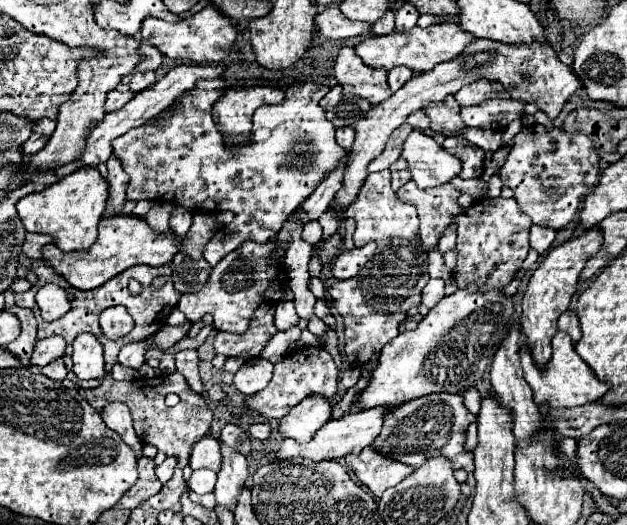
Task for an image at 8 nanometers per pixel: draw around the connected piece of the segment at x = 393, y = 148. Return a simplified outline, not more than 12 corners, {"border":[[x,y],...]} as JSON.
{"border":[[409,124],[391,134],[385,150],[369,162],[367,172],[377,172],[401,156]]}

